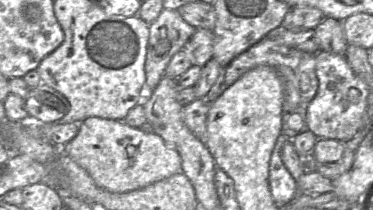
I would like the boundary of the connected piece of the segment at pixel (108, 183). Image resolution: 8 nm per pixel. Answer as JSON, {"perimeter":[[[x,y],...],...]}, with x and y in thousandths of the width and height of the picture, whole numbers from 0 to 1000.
{"perimeter":[[[236,557],[214,581],[206,643],[161,705],[164,729],[185,743],[236,819],[263,890],[295,914],[367,905],[485,819],[485,748],[466,700],[450,690],[418,633],[386,633],[373,605],[357,610],[324,571]]]}

